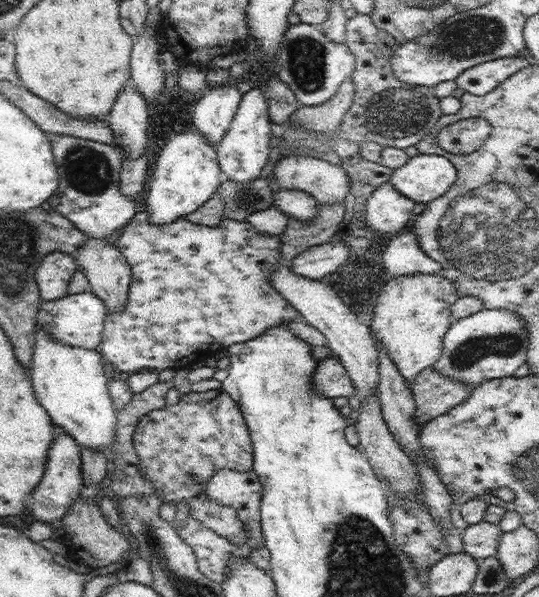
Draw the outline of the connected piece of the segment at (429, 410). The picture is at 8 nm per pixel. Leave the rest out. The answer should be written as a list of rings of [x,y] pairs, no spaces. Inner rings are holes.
[[[432,367],[425,368],[411,382],[410,389],[415,400],[415,420],[423,425],[427,421],[449,413],[461,405],[472,393],[462,381],[442,376]]]

